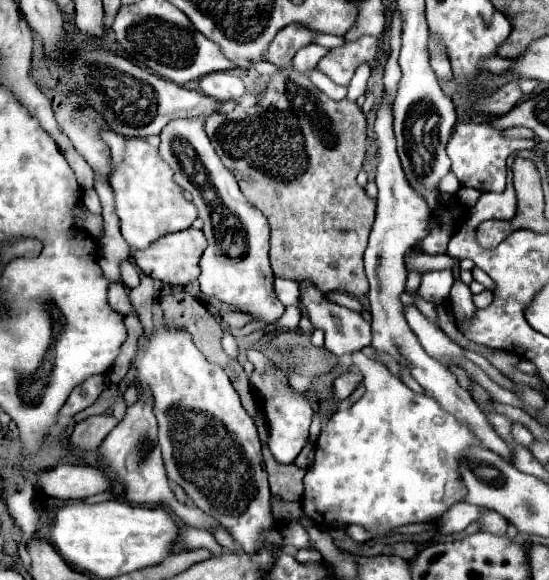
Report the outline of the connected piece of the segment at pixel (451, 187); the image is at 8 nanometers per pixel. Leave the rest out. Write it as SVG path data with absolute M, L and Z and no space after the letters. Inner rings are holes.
M452 172L446 174L446 176L440 180L440 186L438 186L438 190L440 190L440 192L446 192L446 194L456 194L458 188L460 188L460 184L458 184L458 180L456 180L456 176L454 176Z

